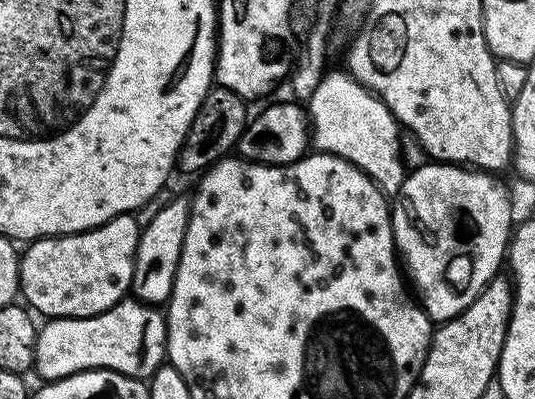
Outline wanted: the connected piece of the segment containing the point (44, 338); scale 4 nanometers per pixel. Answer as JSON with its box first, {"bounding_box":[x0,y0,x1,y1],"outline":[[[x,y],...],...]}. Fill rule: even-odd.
{"bounding_box":[34,298,168,381],"outline":[[[125,298],[115,304],[108,312],[97,316],[87,316],[77,320],[67,318],[52,318],[48,324],[39,329],[36,334],[36,363],[34,372],[41,376],[41,381],[64,380],[75,372],[89,370],[107,370],[120,372],[123,376],[134,376],[138,380],[147,381],[158,371],[166,360],[166,345],[168,343],[168,325],[166,316],[159,307],[141,304],[135,298]]]}

